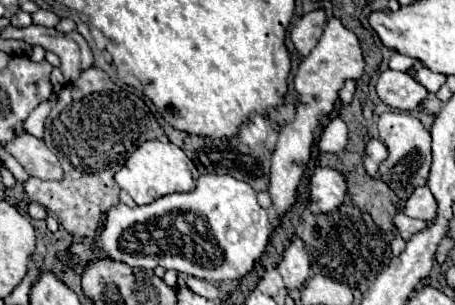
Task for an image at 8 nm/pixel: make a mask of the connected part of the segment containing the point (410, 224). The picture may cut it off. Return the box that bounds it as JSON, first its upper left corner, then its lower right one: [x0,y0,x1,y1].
[393,212,427,240]

